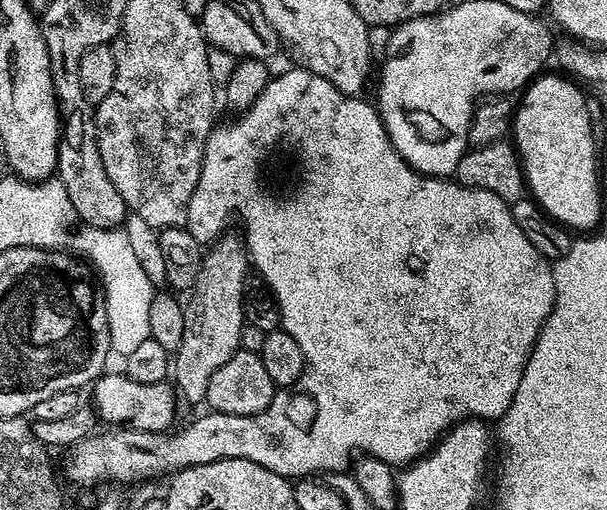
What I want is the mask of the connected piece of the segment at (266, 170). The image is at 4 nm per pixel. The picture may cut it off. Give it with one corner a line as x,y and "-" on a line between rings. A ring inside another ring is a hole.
293,70
283,75
275,74
253,105
235,118
238,119
235,123
215,126
210,132
202,158
200,181
196,181
196,189
188,201
185,228
192,233
196,242
209,245
229,228
226,226
230,223
230,215
238,214
246,222
244,242
253,270
259,271
263,281
270,286
269,294
276,300
281,330
296,337
296,345
300,345
300,353
304,353
306,358
306,368
300,381
296,381
294,387
279,390
268,409
259,415
229,415
207,410
206,415
192,420
183,431
167,433
106,429
103,435
95,433
75,443
69,452
71,455
66,463
66,475
72,482
83,483
86,487
102,483
106,478
114,483
138,483
141,479
169,476
186,467
208,465
225,459
247,459
256,465
264,465
264,469
272,469
272,473
287,477
314,477
319,474
317,471
345,472
351,466
355,453
371,455
391,465
409,465
415,459
427,455
435,443
457,423
467,419
497,421
508,405
512,405
512,397
516,397
528,357
556,301
556,281
551,260
545,259
540,249
536,249
536,245
532,245
532,241
520,233
520,225
516,225
513,210
504,200
496,197
496,193
463,187
461,183
446,177
418,174
390,144
382,116
371,104
369,107
362,97
345,95
336,89
336,85
316,73

